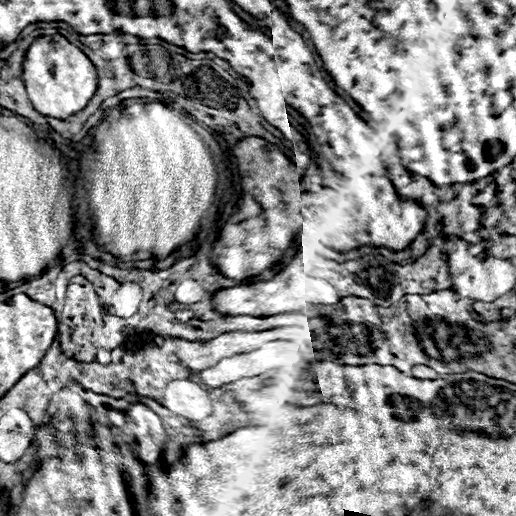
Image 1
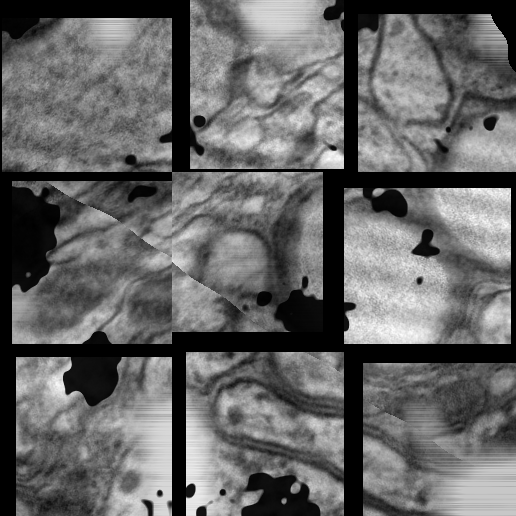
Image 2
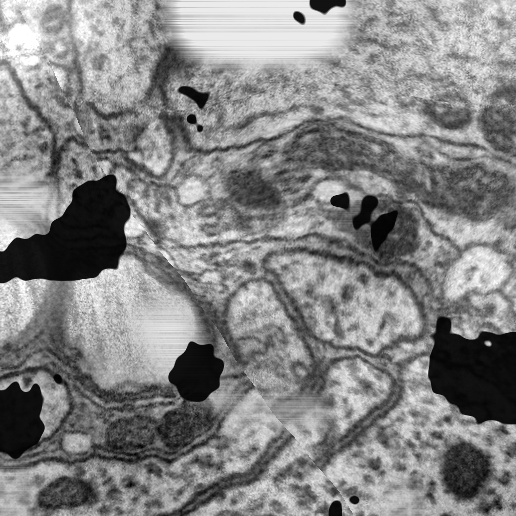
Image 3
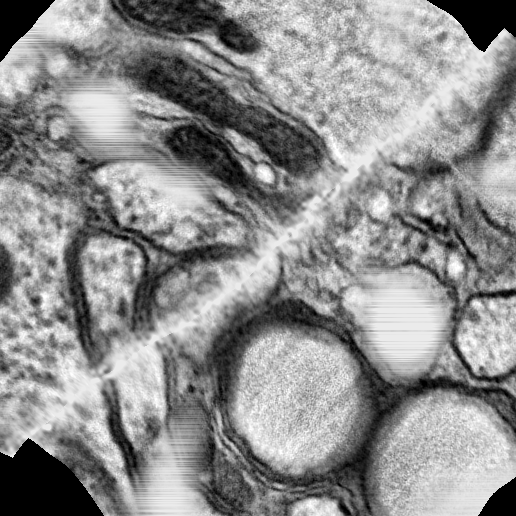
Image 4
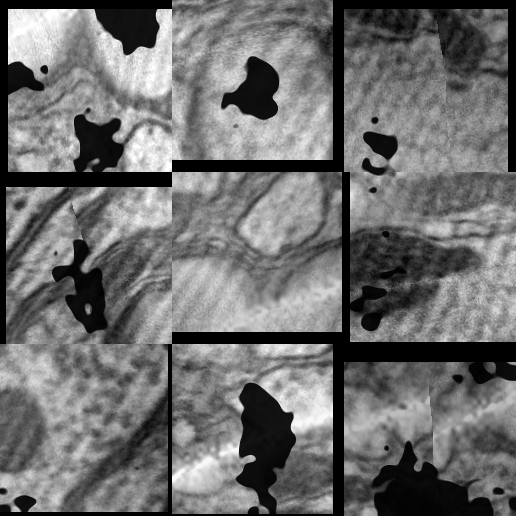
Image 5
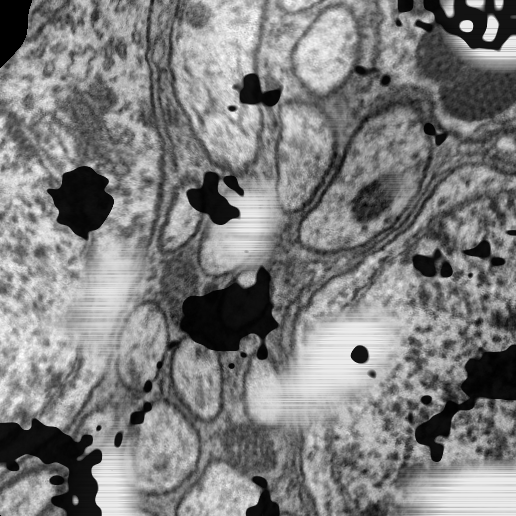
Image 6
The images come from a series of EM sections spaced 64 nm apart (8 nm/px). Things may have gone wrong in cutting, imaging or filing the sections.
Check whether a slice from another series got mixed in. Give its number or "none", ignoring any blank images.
6

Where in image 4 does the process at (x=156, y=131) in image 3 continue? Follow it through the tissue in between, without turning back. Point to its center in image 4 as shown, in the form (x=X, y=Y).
(x=443, y=193)

